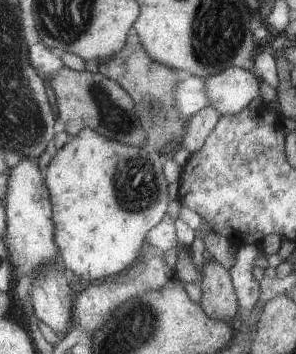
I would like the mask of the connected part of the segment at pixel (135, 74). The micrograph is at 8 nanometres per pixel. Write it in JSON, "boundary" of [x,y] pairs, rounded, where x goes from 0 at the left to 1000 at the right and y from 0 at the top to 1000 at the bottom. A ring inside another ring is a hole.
{"boundary":[[[459,96],[439,99],[409,147],[378,164],[334,172],[331,189],[345,212],[392,226],[453,280],[459,314],[466,325],[480,325],[480,347],[493,347],[493,381],[520,393],[520,404],[500,398],[493,410],[514,410],[527,424],[557,412],[591,424],[608,418],[635,336],[608,333],[591,305],[591,260],[611,226],[588,192],[517,169]]]}

